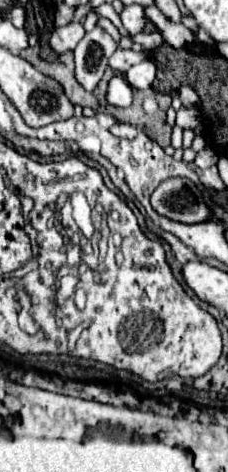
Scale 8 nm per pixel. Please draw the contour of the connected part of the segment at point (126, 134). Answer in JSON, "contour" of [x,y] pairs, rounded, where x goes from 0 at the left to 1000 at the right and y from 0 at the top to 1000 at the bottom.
{"contour":[[[513,258],[504,267],[478,271],[504,288],[531,288],[531,292],[557,292],[557,297],[583,297],[601,288],[601,271],[575,267],[575,263],[548,263],[548,258]]]}

